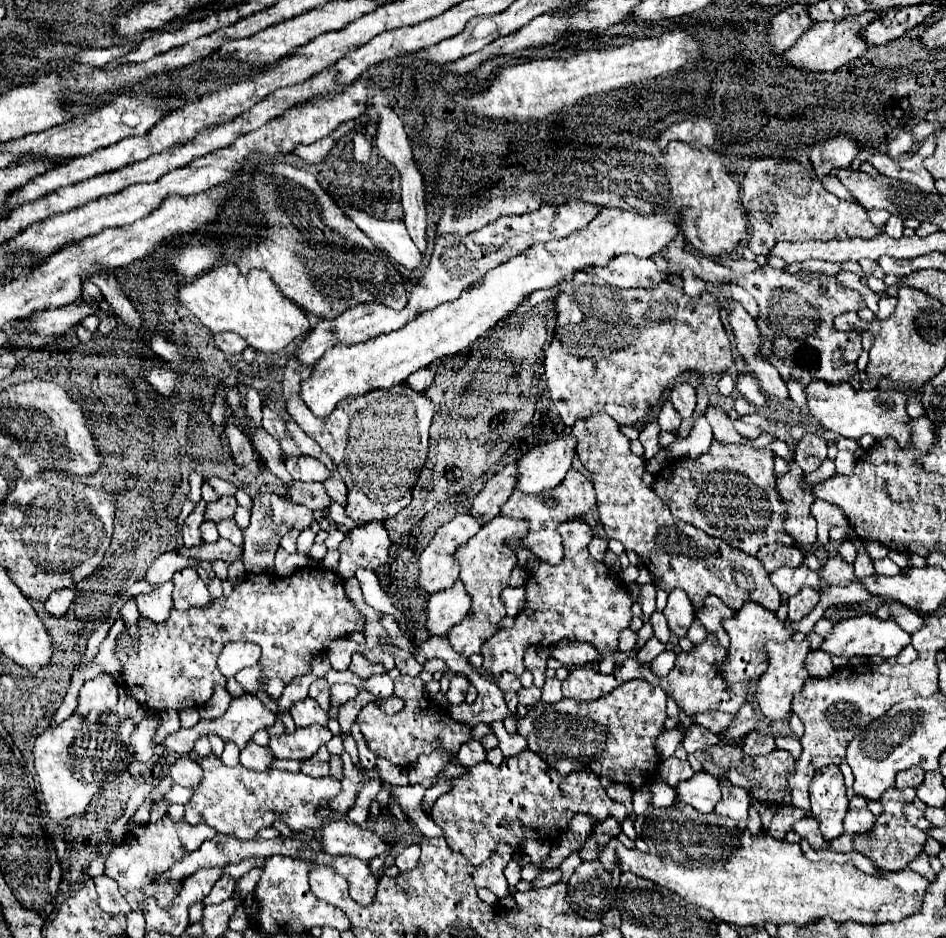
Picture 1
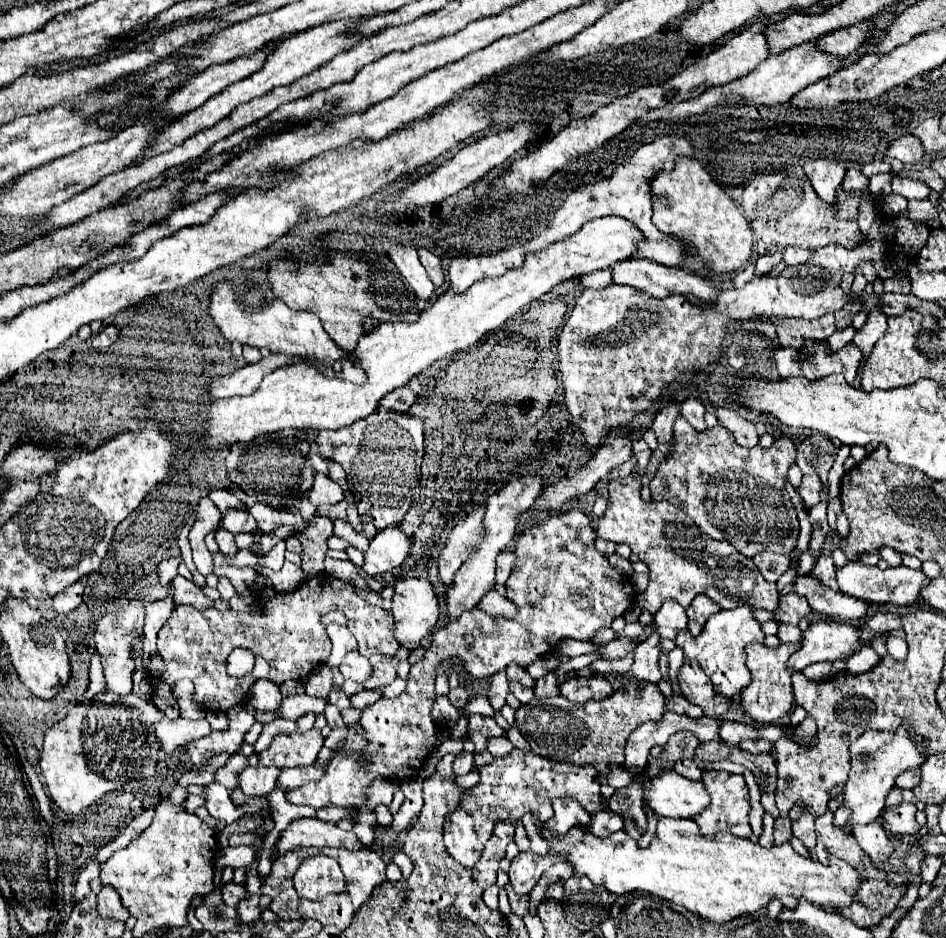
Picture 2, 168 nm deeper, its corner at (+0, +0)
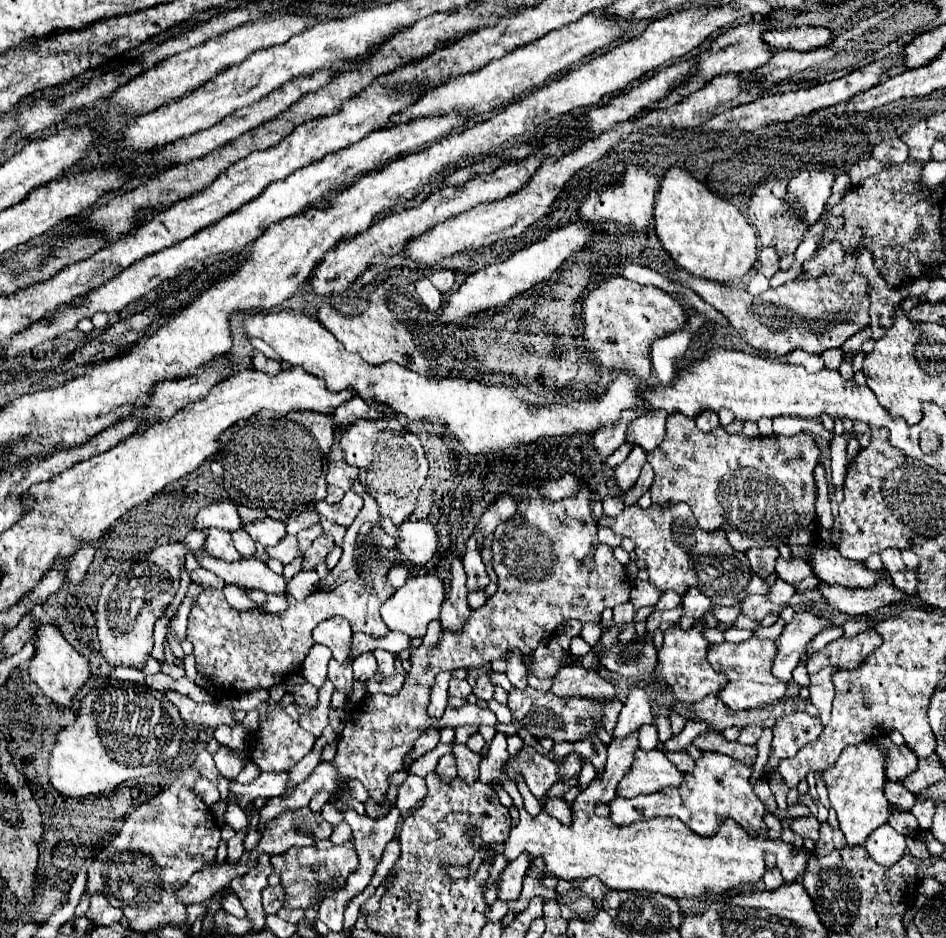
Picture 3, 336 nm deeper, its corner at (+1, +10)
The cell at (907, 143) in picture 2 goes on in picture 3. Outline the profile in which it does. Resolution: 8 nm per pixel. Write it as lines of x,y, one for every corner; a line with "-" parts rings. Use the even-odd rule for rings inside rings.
890,138
882,140
874,150
872,156
878,158
880,162
892,162
892,164
902,164
908,158
908,146
900,138

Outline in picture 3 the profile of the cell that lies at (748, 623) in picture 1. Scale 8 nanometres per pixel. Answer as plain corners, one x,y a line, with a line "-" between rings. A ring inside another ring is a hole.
676,624
664,632
664,646
662,650
658,650
656,678
664,678
672,686
678,702
698,702
708,694
718,694
728,684
726,674
716,672
706,660
710,642
706,640
704,632
706,632
706,624
704,628
692,626
690,630
682,630

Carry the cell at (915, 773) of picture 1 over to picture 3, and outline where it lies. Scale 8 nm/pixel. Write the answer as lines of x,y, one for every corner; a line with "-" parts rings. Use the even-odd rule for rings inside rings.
888,736
878,738
878,744
888,750
888,764
886,764
888,780
902,782
906,776
910,776
914,772
914,768
918,768
918,758
914,756
914,752
910,752
910,748
906,744
896,746
896,744
892,744
892,740

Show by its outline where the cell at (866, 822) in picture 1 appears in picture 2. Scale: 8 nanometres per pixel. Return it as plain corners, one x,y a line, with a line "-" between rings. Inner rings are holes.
879,822
871,826
855,826
853,834
861,846
861,850
875,862
883,862
893,854
893,842
887,838
887,832

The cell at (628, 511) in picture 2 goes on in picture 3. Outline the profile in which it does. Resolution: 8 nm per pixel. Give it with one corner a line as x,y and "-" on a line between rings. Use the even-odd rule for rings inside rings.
638,504
626,506
620,516
604,516
598,520
598,526
614,530
622,538
630,538
636,544
636,556
646,562
650,584
660,592
674,590
678,596
684,596
688,588
698,588
712,604
736,606
750,594
766,594
770,584
760,578
744,552
730,548
726,532
706,532
698,528
698,522
688,504
672,506
650,506
642,510

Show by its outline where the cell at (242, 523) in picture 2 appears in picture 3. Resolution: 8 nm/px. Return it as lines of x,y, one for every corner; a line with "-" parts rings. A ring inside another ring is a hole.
264,518
258,522
244,522
242,528
262,546
276,546
278,540
282,540
286,536
284,522
274,520
274,518

